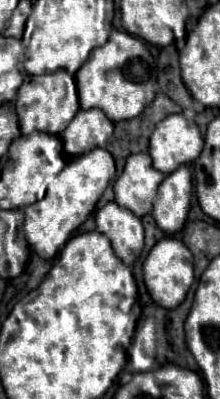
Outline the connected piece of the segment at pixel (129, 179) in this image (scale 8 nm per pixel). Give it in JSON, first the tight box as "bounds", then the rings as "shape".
{"bounds":[115,152,165,218],"shape":[[[139,152],[127,158],[125,170],[115,180],[115,202],[139,218],[151,212],[157,186],[163,182],[165,174],[153,168],[147,152]]]}

